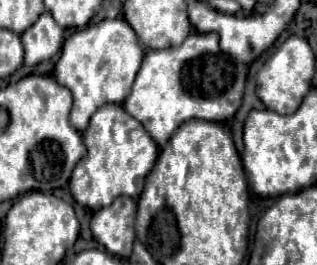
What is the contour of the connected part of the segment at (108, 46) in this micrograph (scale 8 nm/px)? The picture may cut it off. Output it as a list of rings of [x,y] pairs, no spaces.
[[[124,17],[104,19],[70,35],[64,41],[62,55],[54,69],[56,81],[68,87],[74,95],[70,125],[78,131],[84,131],[96,109],[106,103],[122,103],[132,89],[132,81],[140,69],[142,57],[144,51],[138,43],[138,37],[134,29],[124,21]]]

